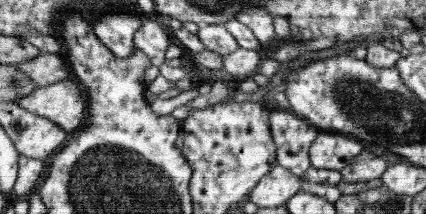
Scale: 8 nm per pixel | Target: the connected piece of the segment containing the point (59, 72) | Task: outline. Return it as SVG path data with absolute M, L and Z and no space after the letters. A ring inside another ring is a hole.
M40 54L17 66L37 88L51 86L70 77L70 71L60 54Z

